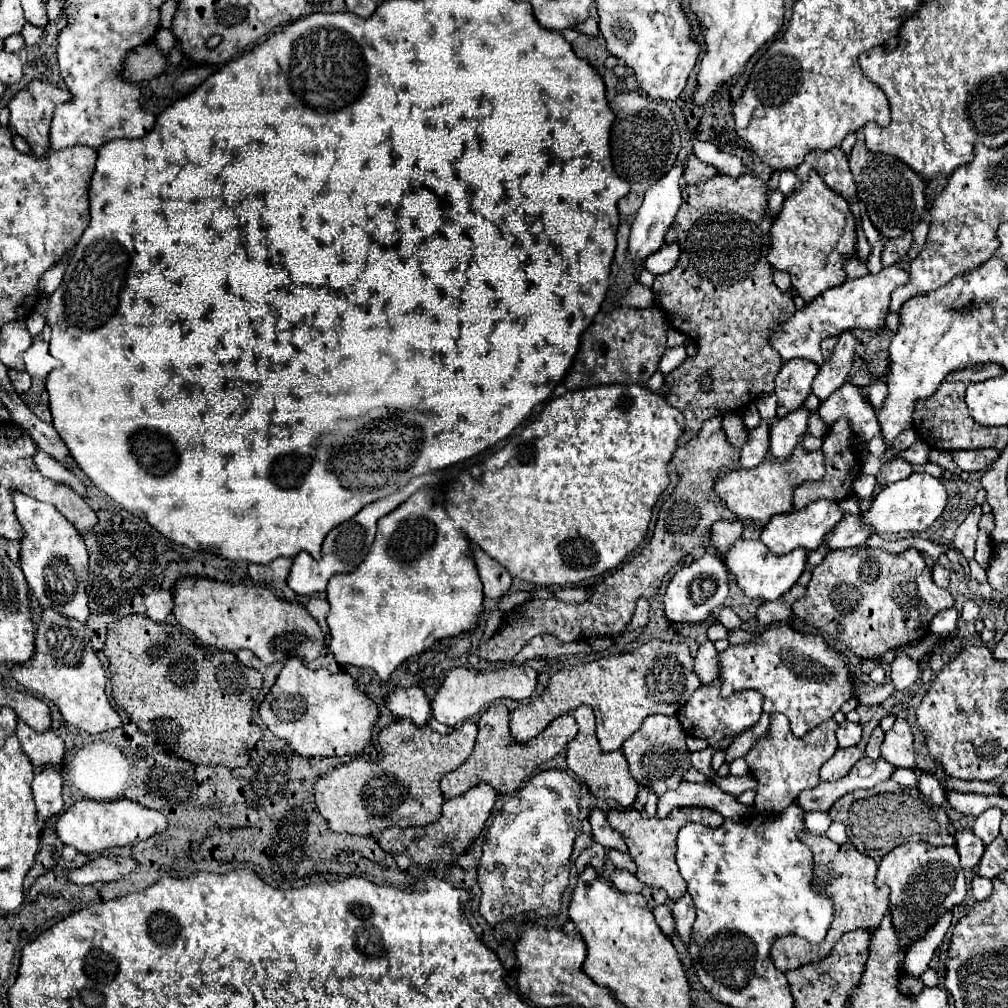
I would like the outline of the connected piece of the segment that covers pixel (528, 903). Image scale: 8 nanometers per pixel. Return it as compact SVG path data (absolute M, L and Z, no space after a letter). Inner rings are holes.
M553 768L553 770L547 770L547 772L539 772L535 774L511 800L507 800L499 812L499 816L495 816L489 832L485 834L485 844L483 844L483 856L479 860L479 868L477 868L477 880L479 880L479 886L483 890L483 896L481 896L481 906L479 906L479 912L481 916L489 922L489 924L497 924L497 922L503 922L507 920L509 916L515 916L515 914L529 914L533 912L535 916L557 916L559 914L559 908L561 908L561 894L563 890L567 888L569 884L569 856L571 856L571 850L573 850L573 840L575 840L575 834L577 834L577 828L579 828L579 782L565 770L561 768Z

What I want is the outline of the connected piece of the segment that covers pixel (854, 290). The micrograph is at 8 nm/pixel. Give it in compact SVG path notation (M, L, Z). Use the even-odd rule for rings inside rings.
M897 266L883 268L879 274L867 274L857 280L845 280L843 284L819 294L813 302L805 304L805 308L797 310L789 320L777 324L771 330L773 332L771 346L781 354L785 362L793 358L807 358L815 364L823 364L823 356L819 350L821 340L827 336L839 336L841 332L851 328L883 330L889 314L891 292L897 286L907 284L907 280L909 280L909 274Z

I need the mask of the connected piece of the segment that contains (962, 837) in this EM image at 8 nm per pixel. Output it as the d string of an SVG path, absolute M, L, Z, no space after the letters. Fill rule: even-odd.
M971 830L957 832L955 838L957 838L957 852L961 856L963 868L967 868L967 870L975 868L983 856L983 852L985 852L983 842Z

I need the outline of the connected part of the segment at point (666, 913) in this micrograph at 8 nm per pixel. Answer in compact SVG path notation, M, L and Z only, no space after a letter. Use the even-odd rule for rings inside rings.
M657 906L653 910L653 916L655 916L655 922L659 924L659 928L663 930L665 936L671 936L675 932L675 924L673 924L673 916L671 916L669 906Z

